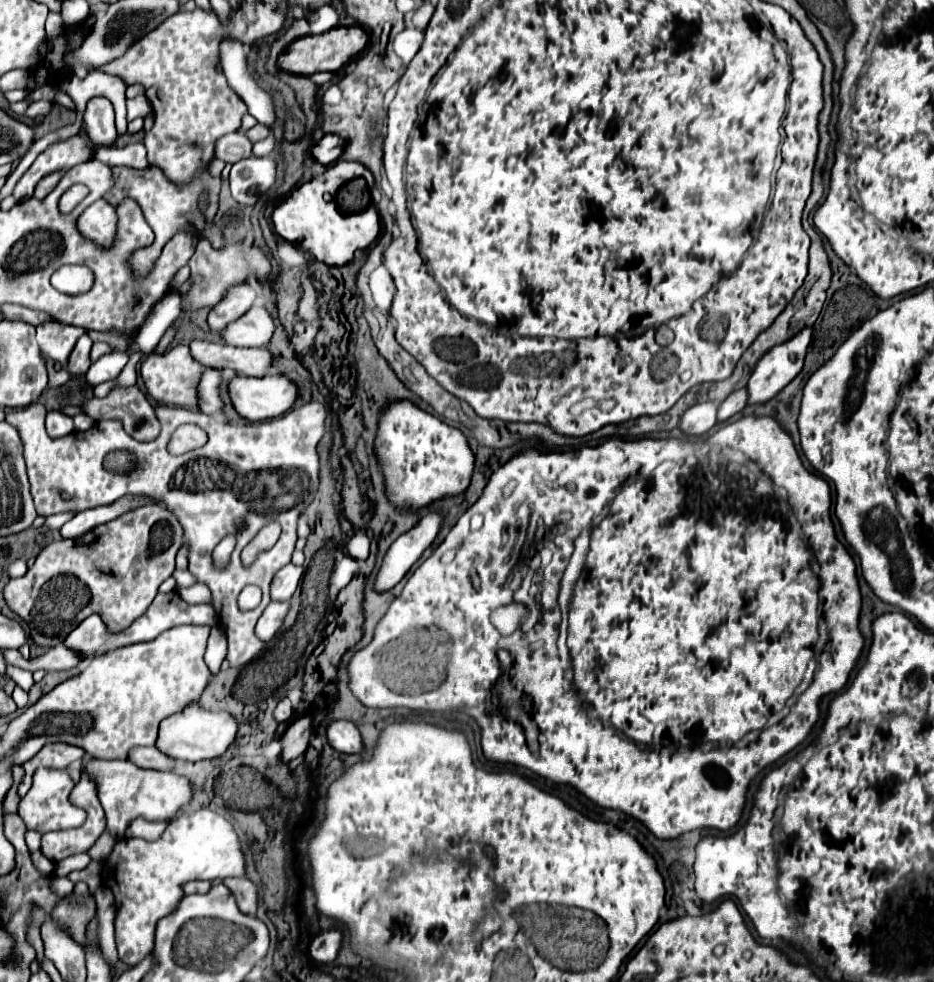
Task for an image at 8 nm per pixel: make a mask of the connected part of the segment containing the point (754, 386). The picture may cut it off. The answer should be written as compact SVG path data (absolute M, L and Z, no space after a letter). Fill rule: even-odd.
M802 329L802 333L782 345L776 345L756 363L746 383L748 405L770 401L800 373L810 339L812 329Z

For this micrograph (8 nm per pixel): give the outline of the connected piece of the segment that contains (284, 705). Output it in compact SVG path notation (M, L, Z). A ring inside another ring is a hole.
M282 697L282 699L278 701L276 709L274 709L274 719L276 719L278 723L284 723L284 721L288 721L288 719L292 717L292 713L294 713L292 703L290 703L286 697Z

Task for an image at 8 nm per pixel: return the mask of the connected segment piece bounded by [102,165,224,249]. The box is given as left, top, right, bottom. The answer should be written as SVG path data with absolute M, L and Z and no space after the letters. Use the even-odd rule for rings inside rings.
M120 165L120 167L110 167L110 169L112 169L114 187L110 187L110 191L102 199L108 201L112 207L118 207L124 199L134 199L140 205L146 223L152 227L156 235L154 245L158 247L166 245L174 237L174 233L190 233L190 235L208 239L212 249L224 247L224 233L214 225L214 217L218 211L218 193L220 193L218 177L212 177L210 173L200 171L198 177L194 177L190 183L178 185L178 183L172 183L162 173L160 167L146 167L138 171L138 169ZM202 193L208 193L208 207L200 207Z

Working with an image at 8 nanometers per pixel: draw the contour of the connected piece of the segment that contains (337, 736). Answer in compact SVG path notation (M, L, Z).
M332 721L326 727L328 743L340 753L360 753L362 751L362 737L354 723L350 721Z

